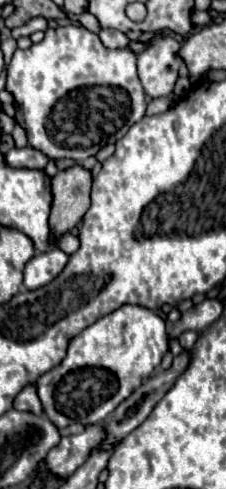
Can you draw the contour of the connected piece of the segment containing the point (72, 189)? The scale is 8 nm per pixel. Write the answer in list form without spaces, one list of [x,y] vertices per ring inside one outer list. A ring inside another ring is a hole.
[[[75,164],[53,176],[53,208],[51,208],[51,234],[53,238],[69,232],[79,224],[91,200],[91,170]]]

